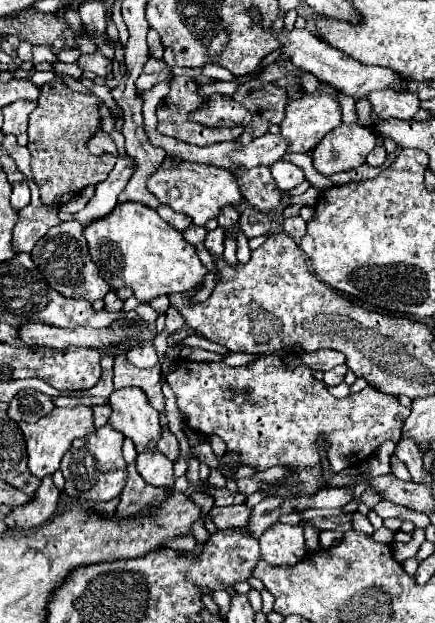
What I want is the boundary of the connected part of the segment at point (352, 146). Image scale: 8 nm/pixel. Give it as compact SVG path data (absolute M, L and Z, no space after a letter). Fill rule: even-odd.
M341 124L333 128L311 152L313 168L331 178L337 172L353 170L365 164L367 154L375 148L377 136L361 124Z

